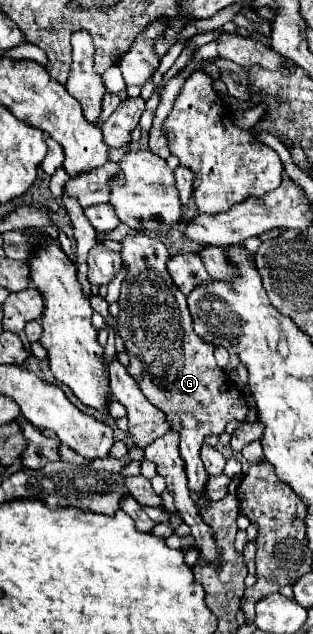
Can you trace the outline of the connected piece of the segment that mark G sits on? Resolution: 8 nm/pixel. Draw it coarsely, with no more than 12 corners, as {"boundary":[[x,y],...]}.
{"boundary":[[127,235],[119,337],[127,371],[179,433],[207,505],[203,439],[247,405],[167,273],[167,247]]}

